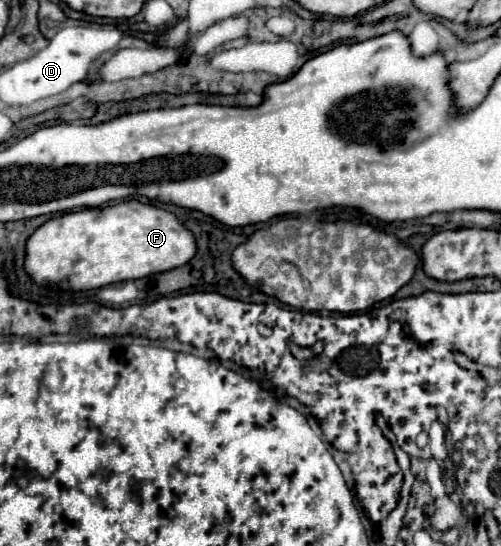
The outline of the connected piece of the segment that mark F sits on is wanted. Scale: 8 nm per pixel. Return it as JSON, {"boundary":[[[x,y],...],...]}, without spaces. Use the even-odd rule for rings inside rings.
{"boundary":[[[136,199],[110,207],[82,209],[46,221],[26,243],[26,273],[40,285],[74,281],[76,289],[142,279],[186,265],[196,255],[196,239],[178,217]]]}

